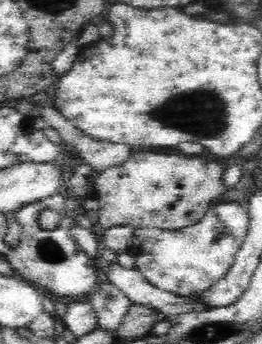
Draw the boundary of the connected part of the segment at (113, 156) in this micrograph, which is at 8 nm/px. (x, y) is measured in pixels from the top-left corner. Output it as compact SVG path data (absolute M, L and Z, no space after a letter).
M53 106L41 108L39 116L44 119L46 125L59 132L63 142L71 144L79 152L84 162L92 166L94 173L119 166L127 162L131 156L131 145L96 141L79 130Z

